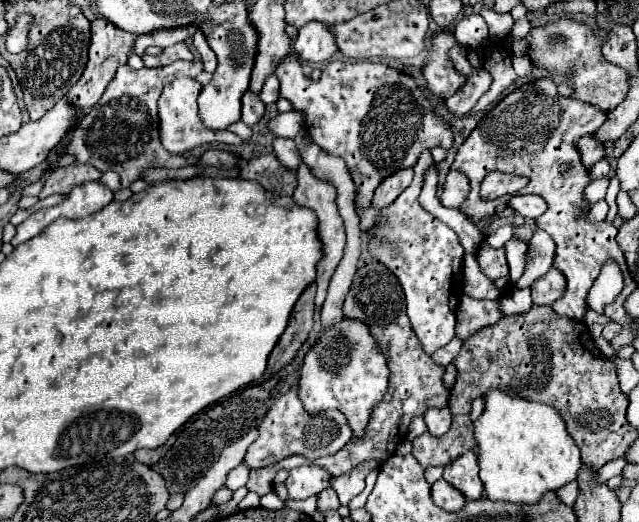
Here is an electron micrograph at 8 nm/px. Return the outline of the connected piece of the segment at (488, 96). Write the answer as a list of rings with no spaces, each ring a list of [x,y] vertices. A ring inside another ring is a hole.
[[[493,48],[493,50],[487,50],[485,56],[487,56],[487,58],[485,58],[487,62],[483,64],[483,68],[491,74],[493,84],[491,84],[491,88],[477,100],[477,104],[473,106],[471,114],[477,114],[477,112],[487,110],[487,106],[493,104],[493,102],[499,98],[499,94],[503,92],[503,88],[507,88],[509,84],[513,84],[513,82],[517,80],[517,74],[515,74],[515,70],[513,70],[513,66],[511,66],[511,58],[509,58],[509,54],[507,54],[505,50]]]

